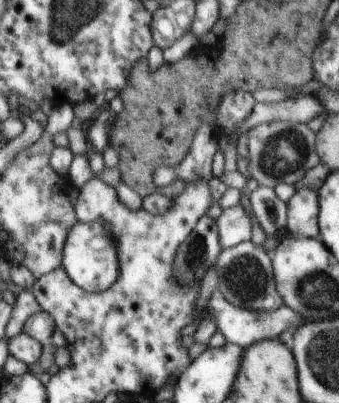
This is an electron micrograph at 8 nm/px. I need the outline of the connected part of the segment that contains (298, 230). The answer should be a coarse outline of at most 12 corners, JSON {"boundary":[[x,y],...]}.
{"boundary":[[301,188],[287,203],[286,228],[319,238],[318,193]]}

